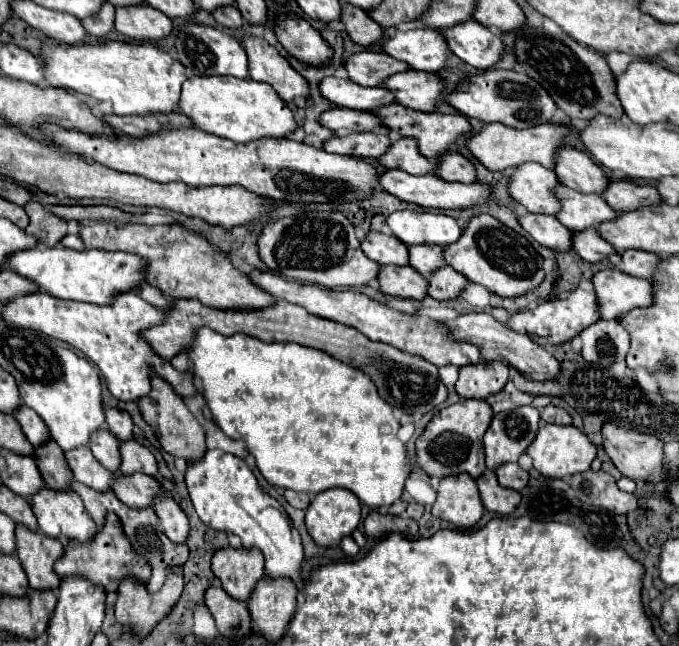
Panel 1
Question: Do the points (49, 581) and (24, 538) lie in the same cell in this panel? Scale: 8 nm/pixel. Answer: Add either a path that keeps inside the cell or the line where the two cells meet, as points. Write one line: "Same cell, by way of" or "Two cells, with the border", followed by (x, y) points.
Same cell, by way of (36, 547)

